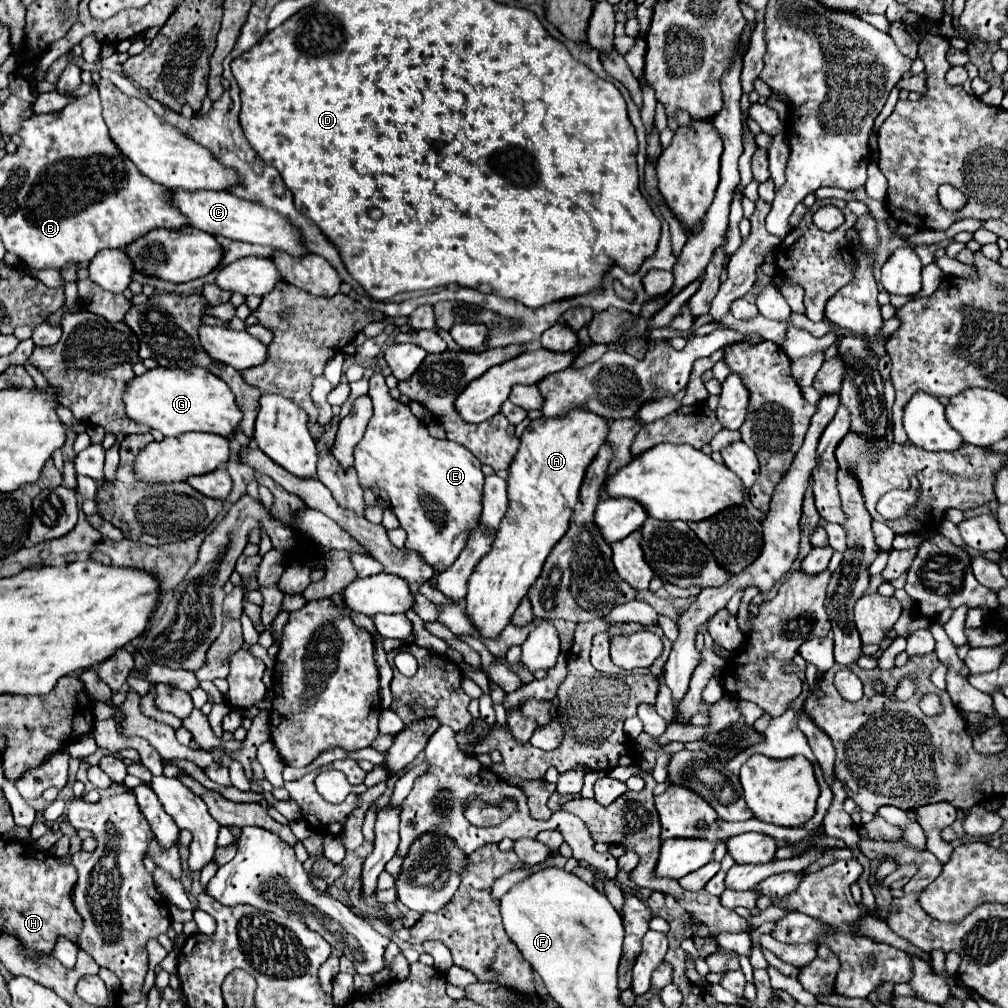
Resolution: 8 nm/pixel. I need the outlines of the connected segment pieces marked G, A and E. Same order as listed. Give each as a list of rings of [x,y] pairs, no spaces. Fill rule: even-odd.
[[[154,368],[142,376],[134,376],[124,388],[124,406],[128,418],[160,430],[164,436],[180,436],[184,432],[212,432],[230,436],[238,426],[242,412],[228,384],[206,368]]]
[[[572,410],[564,418],[538,418],[522,434],[522,446],[510,464],[508,512],[500,522],[492,550],[478,562],[468,582],[466,614],[480,638],[496,638],[510,624],[516,606],[536,582],[552,546],[568,532],[584,472],[608,438],[608,420],[592,410]]]
[[[374,374],[370,378],[370,390],[368,396],[374,406],[374,414],[366,426],[366,434],[362,442],[354,450],[354,468],[360,480],[362,488],[382,488],[390,498],[390,508],[400,520],[400,526],[406,530],[406,548],[414,550],[428,562],[428,566],[436,568],[436,572],[444,572],[452,566],[456,556],[462,552],[468,534],[478,524],[480,512],[482,512],[482,486],[484,486],[484,474],[480,460],[464,446],[452,442],[452,440],[438,440],[428,434],[428,428],[422,420],[418,420],[408,404],[394,400],[388,392],[388,386],[384,382],[382,374]]]

